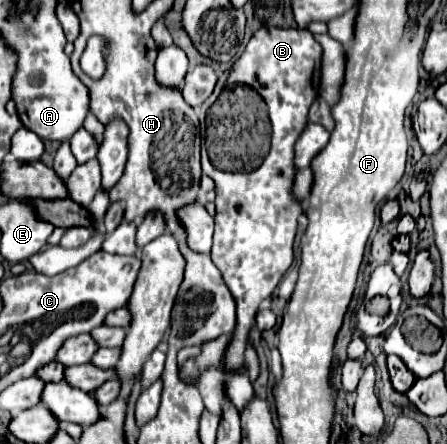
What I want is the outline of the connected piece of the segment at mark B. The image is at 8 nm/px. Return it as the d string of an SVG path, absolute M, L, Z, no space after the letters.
M262 27L258 29L242 57L232 65L232 71L228 75L228 81L238 81L246 85L254 85L258 93L262 93L268 115L272 123L272 145L264 157L238 157L238 151L234 151L232 165L216 165L206 150L201 153L201 167L206 175L210 175L216 183L216 229L214 229L214 243L212 243L212 261L222 271L222 277L230 289L230 293L236 299L238 307L238 323L234 329L234 339L230 343L228 355L226 355L226 369L236 371L242 365L244 347L248 341L248 331L252 327L254 315L264 299L272 295L278 281L282 279L284 271L292 265L292 245L298 229L298 217L304 215L304 203L294 197L294 145L304 131L308 123L308 111L318 95L320 85L320 69L322 69L322 47L314 39L314 35L306 29L278 29L278 27Z

